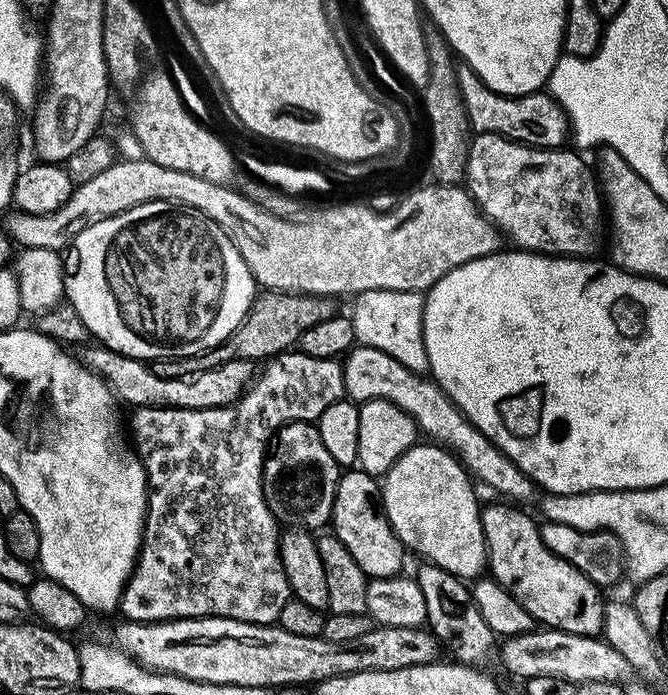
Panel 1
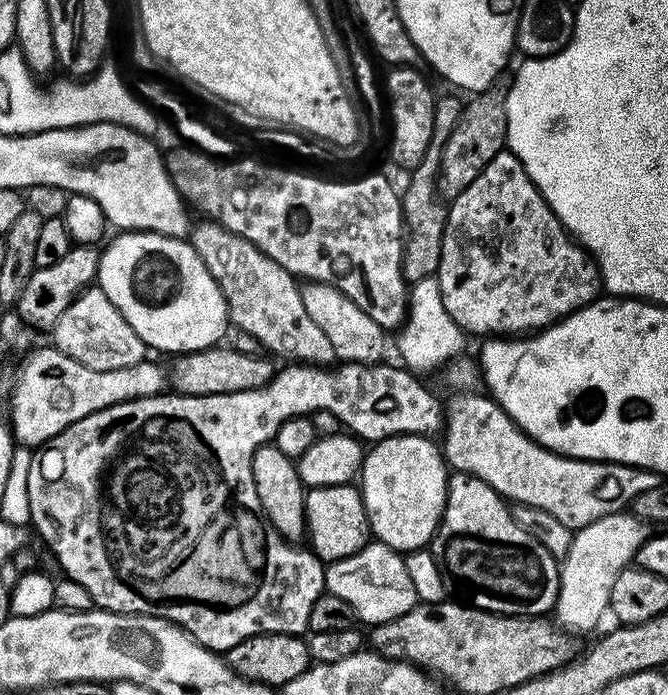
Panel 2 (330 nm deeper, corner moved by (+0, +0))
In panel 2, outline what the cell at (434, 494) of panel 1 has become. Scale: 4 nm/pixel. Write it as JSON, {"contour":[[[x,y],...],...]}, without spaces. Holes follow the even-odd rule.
{"contour":[[[391,436],[385,440],[375,441],[363,457],[363,467],[358,475],[358,487],[364,498],[364,508],[368,511],[368,527],[371,535],[379,543],[401,554],[427,549],[444,513],[450,472],[441,449],[437,445],[435,448],[432,443],[433,441],[427,436]]]}

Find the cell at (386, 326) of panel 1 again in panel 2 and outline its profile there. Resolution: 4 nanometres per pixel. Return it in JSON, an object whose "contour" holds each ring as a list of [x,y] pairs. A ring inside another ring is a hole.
{"contour":[[[435,276],[422,278],[418,283],[411,285],[410,299],[406,305],[406,319],[399,329],[400,337],[396,340],[396,348],[405,365],[413,373],[425,374],[431,368],[439,369],[447,365],[448,361],[461,355],[466,339],[464,329],[459,328],[446,314],[446,306],[442,306],[442,290],[438,286]]]}

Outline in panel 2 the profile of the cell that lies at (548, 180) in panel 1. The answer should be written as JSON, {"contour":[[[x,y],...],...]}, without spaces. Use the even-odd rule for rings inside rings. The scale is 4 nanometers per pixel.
{"contour":[[[510,150],[494,154],[494,158],[486,162],[486,170],[482,170],[482,174],[478,174],[478,178],[474,178],[474,182],[470,182],[470,186],[462,190],[462,194],[454,197],[447,205],[447,210],[448,220],[444,224],[444,237],[442,238],[442,258],[435,277],[442,290],[442,306],[446,306],[446,314],[450,314],[450,318],[454,318],[454,322],[459,328],[464,329],[465,333],[472,335],[473,332],[474,335],[480,336],[479,338],[512,338],[517,334],[532,334],[537,330],[549,328],[557,320],[563,320],[564,317],[588,304],[593,304],[601,295],[600,267],[592,259],[592,255],[582,245],[576,243],[572,233],[554,214],[554,210],[548,204],[548,199],[541,194],[538,186],[534,186],[522,162]]]}

